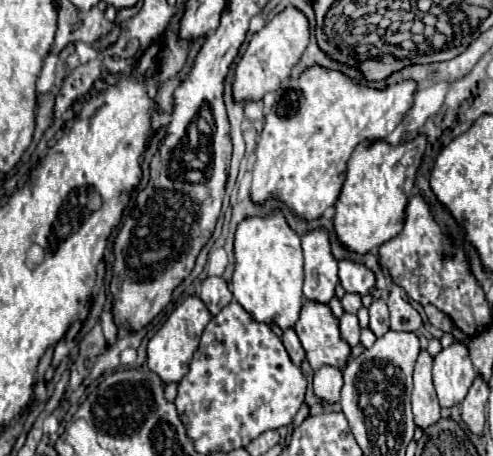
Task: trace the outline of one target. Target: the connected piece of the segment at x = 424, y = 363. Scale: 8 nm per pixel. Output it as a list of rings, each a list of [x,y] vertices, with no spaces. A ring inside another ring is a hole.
[[[420,351],[414,365],[414,393],[412,393],[414,421],[418,427],[426,429],[440,417],[438,397],[432,385],[432,357],[428,351]]]

